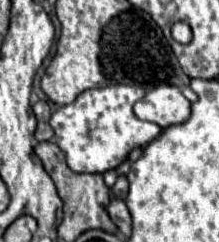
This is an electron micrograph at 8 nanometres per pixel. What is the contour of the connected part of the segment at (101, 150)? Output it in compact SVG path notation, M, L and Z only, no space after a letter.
M108 85L88 89L74 103L62 105L52 113L50 127L54 129L54 143L64 151L66 163L74 173L106 173L116 169L132 149L146 147L160 135L160 125L142 121L132 111L134 103L144 95L143 85Z

